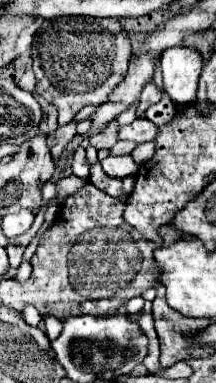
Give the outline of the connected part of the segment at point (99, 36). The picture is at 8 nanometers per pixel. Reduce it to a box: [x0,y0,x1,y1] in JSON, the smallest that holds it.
[33,19,131,125]

